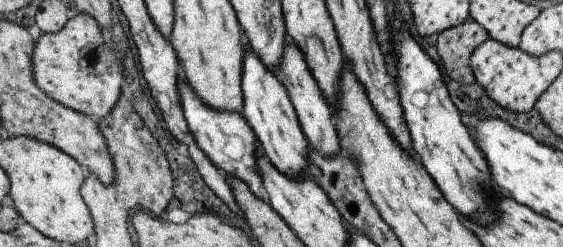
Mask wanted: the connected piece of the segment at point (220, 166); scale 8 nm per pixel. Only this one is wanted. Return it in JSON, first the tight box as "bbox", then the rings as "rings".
{"bbox":[178,76,269,203],"rings":[[[180,76],[178,82],[178,94],[183,110],[183,117],[188,122],[188,128],[196,140],[197,147],[205,154],[205,157],[225,176],[234,177],[242,181],[259,199],[268,203],[269,196],[265,193],[261,183],[261,176],[257,169],[257,146],[254,133],[242,116],[235,112],[217,111],[207,107],[186,84],[184,76]]]}

